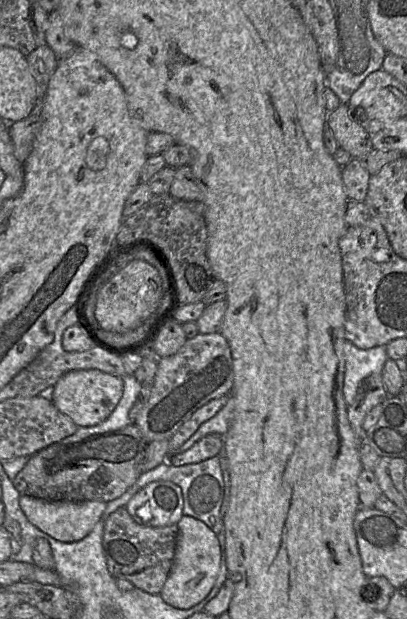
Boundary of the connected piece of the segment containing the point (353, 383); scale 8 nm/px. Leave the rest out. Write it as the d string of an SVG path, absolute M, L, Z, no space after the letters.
M347 340L343 346L343 354L345 359L343 394L349 406L355 399L361 381L372 374L381 374L388 355L385 346L360 349Z

